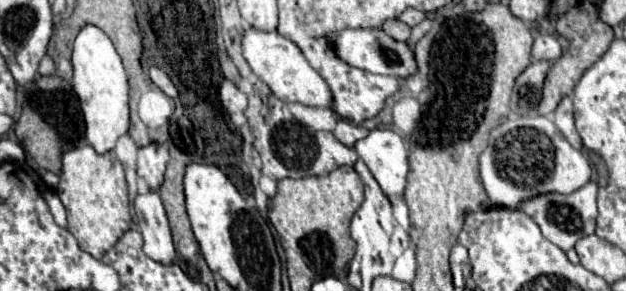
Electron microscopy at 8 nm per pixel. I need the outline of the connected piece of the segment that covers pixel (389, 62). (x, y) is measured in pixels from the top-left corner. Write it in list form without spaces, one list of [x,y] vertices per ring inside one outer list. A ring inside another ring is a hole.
[[[345,29],[345,31],[333,33],[331,47],[339,53],[343,61],[347,61],[353,67],[365,69],[369,73],[393,75],[393,77],[403,77],[403,79],[417,73],[417,65],[415,65],[413,51],[409,49],[409,45],[395,41],[383,29]]]

